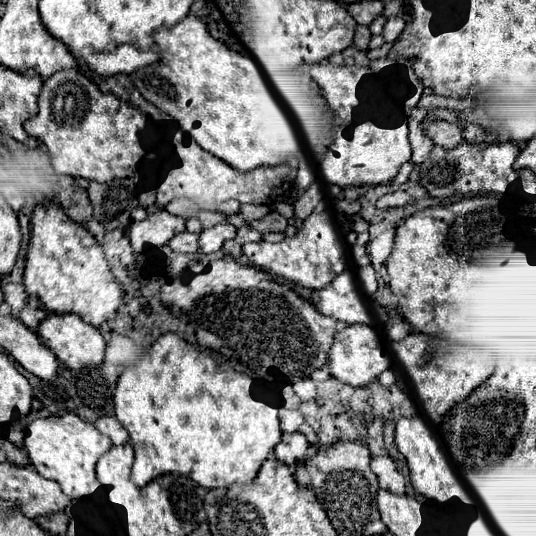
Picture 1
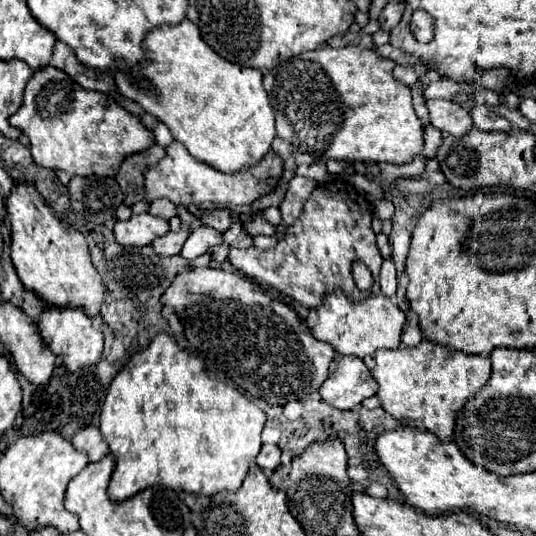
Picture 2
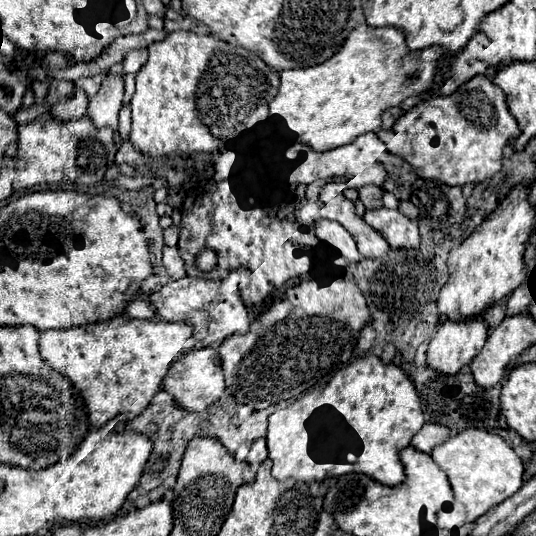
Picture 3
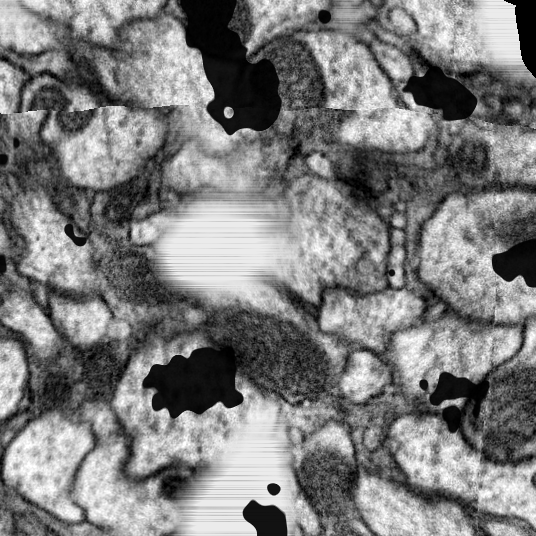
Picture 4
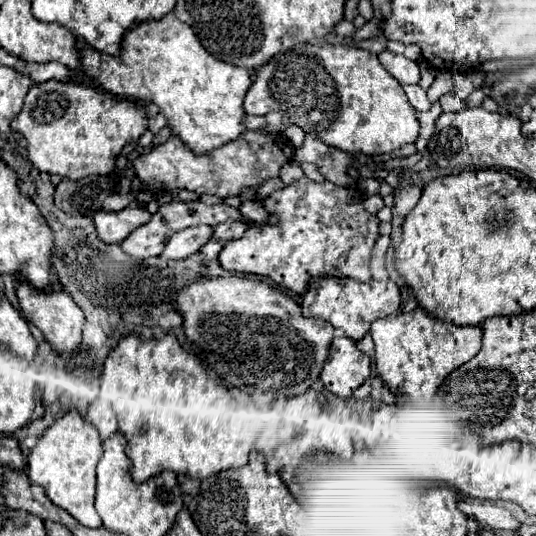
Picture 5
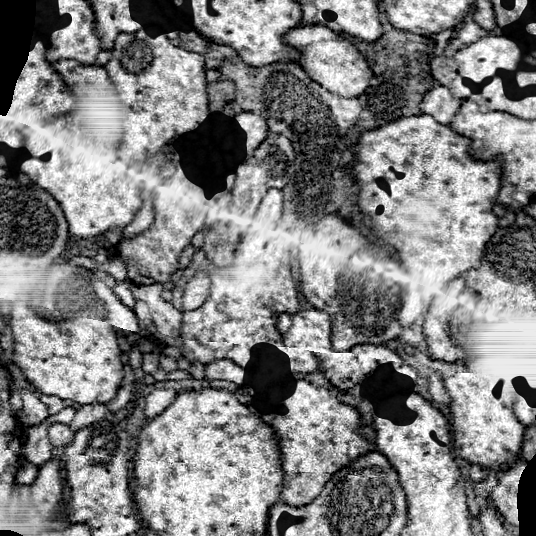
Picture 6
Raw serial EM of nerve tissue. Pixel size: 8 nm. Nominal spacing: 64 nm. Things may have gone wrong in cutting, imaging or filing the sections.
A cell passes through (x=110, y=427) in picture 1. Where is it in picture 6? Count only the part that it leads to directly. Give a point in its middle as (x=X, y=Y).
(x=439, y=103)

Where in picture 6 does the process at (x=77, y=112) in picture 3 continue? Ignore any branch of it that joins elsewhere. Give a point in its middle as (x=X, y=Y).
(x=60, y=436)

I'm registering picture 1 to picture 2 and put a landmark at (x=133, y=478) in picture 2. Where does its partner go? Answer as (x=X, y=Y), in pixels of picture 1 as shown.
(x=152, y=459)

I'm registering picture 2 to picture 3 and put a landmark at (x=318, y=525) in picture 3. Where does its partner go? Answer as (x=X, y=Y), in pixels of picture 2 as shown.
(x=196, y=535)

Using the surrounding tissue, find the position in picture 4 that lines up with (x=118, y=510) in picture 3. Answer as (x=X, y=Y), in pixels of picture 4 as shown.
(x=407, y=486)

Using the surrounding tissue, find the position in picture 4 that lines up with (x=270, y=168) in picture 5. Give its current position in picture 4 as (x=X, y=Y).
(x=278, y=159)

